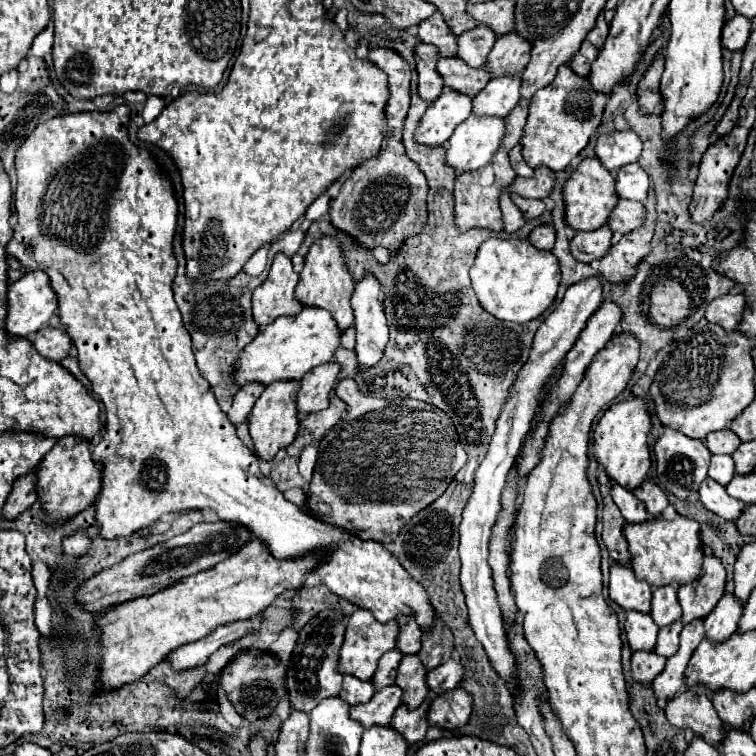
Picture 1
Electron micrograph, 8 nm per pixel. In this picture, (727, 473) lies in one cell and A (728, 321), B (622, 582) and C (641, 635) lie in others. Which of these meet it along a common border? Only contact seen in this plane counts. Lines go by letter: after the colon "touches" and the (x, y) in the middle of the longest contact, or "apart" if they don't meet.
A: apart
B: apart
C: apart

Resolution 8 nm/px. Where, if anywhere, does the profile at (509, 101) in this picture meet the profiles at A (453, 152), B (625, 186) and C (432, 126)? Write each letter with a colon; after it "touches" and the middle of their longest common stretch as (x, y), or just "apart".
A: touches (489, 114)
B: apart
C: touches (471, 106)

